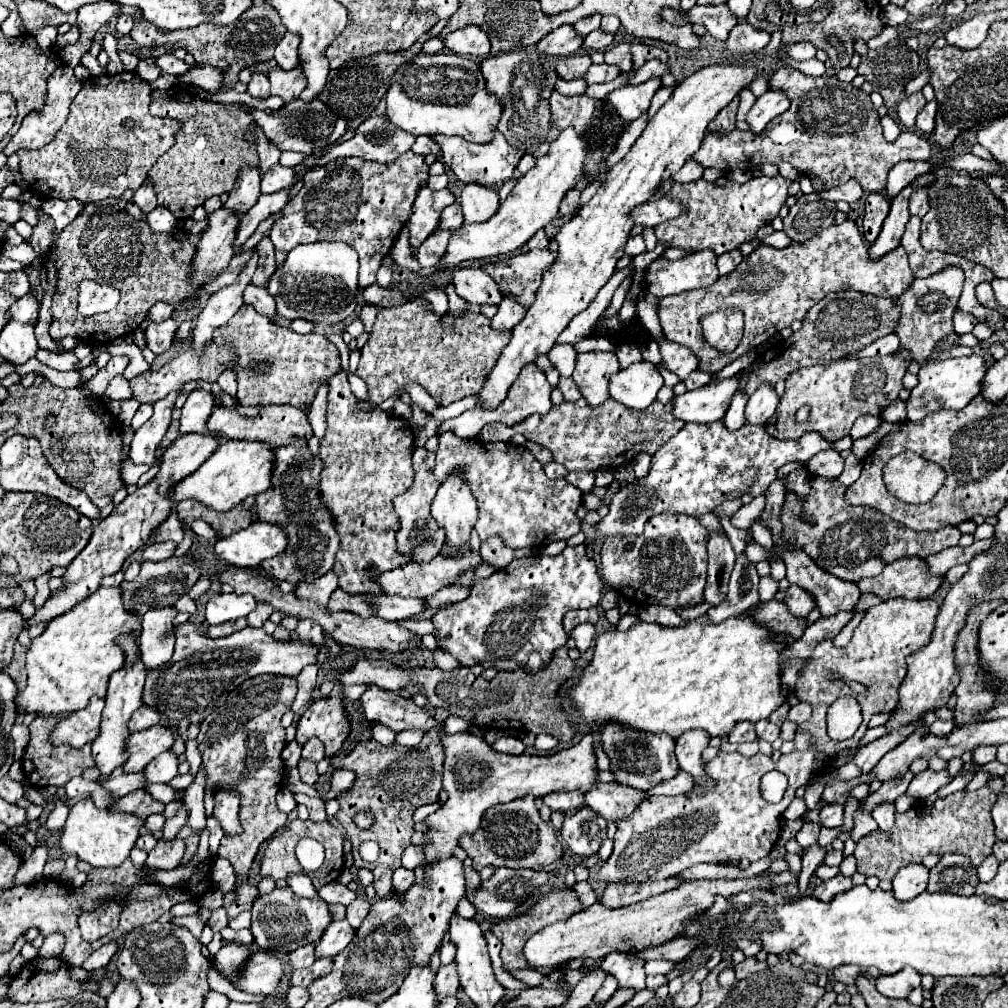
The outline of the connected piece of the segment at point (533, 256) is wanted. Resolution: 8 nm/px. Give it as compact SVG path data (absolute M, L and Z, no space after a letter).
M530 250L526 254L514 254L492 264L484 264L482 270L500 286L504 296L510 296L526 308L534 302L534 294L540 286L542 274L556 260L556 252Z

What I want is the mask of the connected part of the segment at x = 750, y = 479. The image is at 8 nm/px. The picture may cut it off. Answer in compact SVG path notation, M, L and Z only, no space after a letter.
M684 424L684 428L672 436L652 456L650 474L646 478L624 484L610 502L610 512L596 524L600 540L616 534L640 536L644 524L662 512L702 516L712 512L724 500L740 498L742 494L760 496L776 480L778 470L794 460L806 462L822 450L830 450L832 442L822 434L808 432L798 440L772 438L760 426L744 424L736 432L724 430L724 424Z

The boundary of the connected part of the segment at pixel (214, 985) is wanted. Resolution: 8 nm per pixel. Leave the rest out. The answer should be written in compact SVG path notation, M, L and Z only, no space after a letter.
M212 967L208 971L208 983L211 989L228 996L231 1001L261 1003L266 997L265 995L254 995L238 990Z

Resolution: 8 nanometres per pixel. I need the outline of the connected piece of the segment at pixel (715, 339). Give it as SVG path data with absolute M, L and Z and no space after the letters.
M720 310L702 318L704 338L718 352L732 352L742 342L744 320L738 310Z

